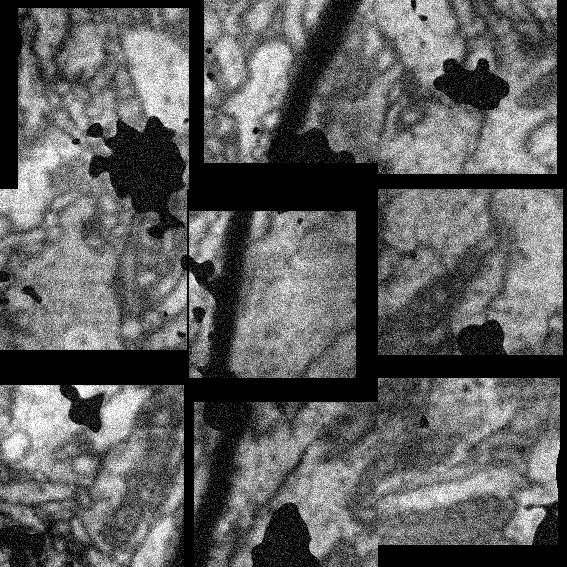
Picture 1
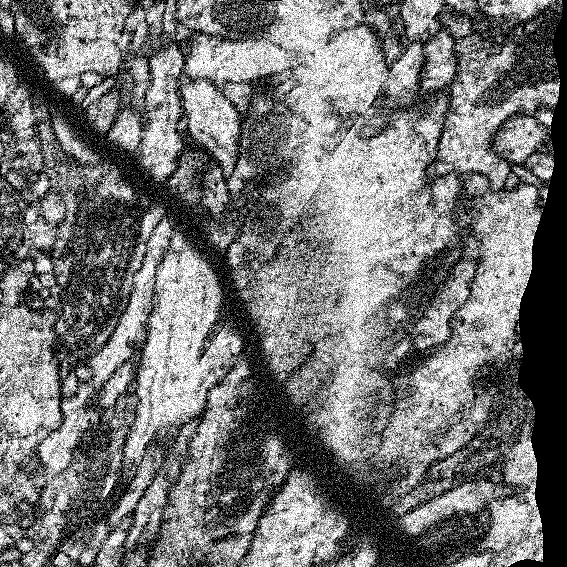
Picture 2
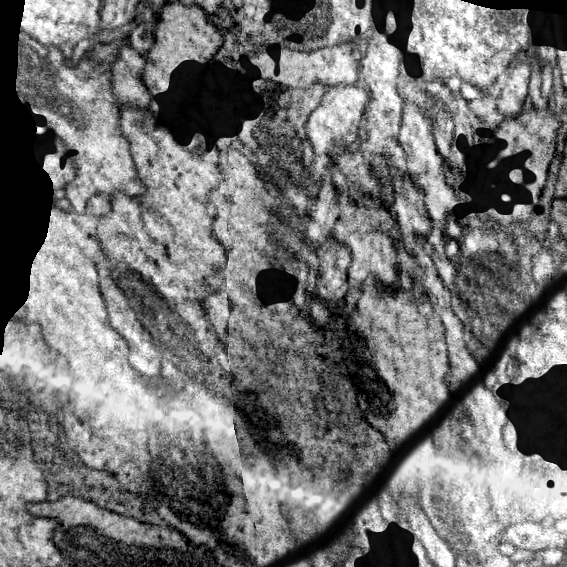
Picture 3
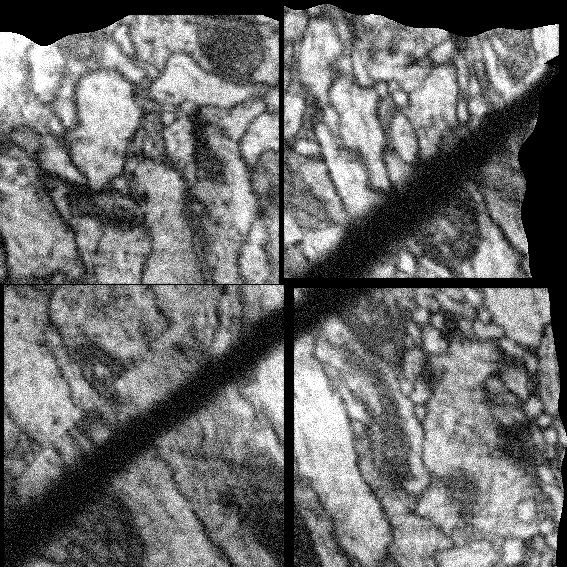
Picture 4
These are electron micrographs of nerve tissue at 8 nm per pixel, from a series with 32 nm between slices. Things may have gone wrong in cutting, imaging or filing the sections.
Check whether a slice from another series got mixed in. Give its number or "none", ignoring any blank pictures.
none

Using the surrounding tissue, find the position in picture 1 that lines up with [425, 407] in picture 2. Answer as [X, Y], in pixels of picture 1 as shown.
[460, 387]

